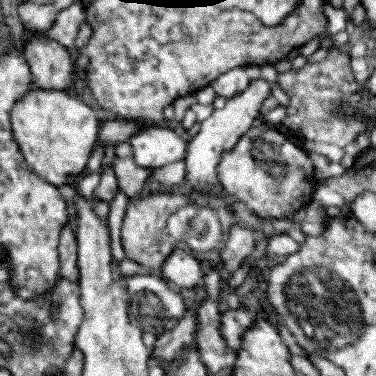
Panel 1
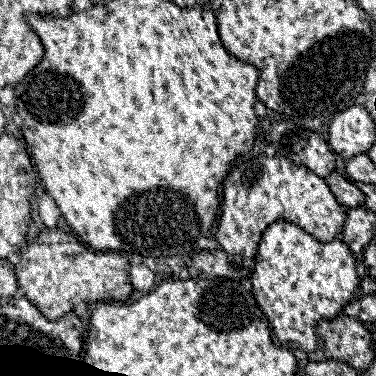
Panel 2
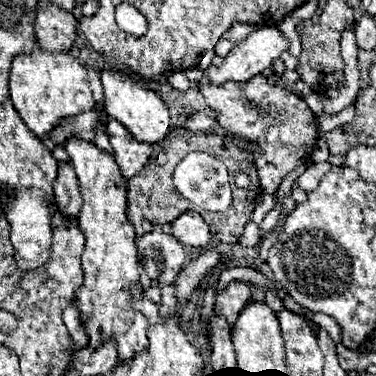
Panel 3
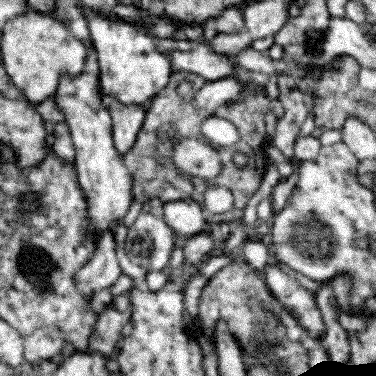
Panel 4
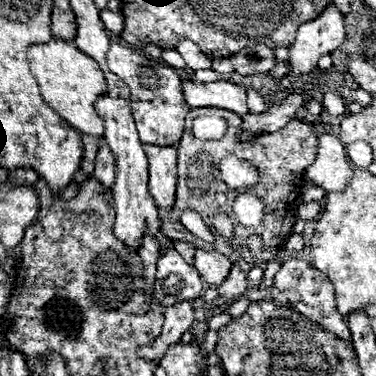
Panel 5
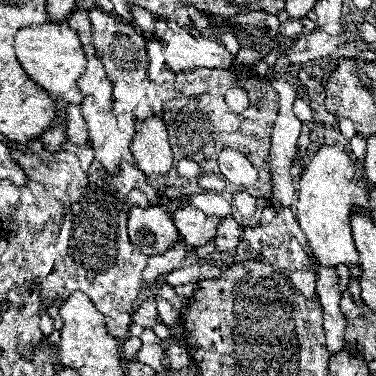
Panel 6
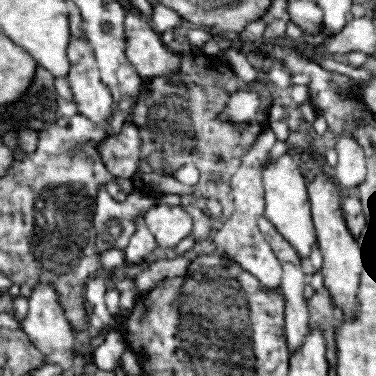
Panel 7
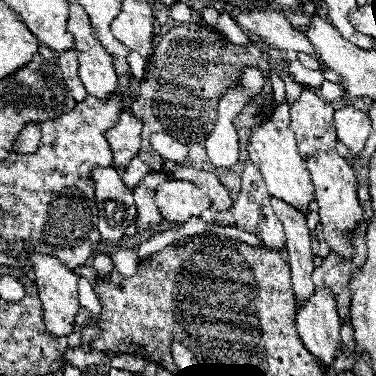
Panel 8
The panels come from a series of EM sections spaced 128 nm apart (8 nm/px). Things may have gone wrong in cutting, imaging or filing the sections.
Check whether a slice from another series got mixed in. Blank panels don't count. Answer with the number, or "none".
2

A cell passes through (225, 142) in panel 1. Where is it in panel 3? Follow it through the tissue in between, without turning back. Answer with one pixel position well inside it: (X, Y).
(257, 52)

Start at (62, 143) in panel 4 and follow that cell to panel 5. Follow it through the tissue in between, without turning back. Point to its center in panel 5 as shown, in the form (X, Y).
(104, 171)

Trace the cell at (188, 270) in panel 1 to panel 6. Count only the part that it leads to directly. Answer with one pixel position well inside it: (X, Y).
(197, 228)

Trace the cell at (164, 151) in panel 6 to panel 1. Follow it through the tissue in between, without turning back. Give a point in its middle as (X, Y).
(133, 180)

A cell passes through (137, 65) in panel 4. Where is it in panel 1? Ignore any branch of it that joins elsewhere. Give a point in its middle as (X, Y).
(155, 146)

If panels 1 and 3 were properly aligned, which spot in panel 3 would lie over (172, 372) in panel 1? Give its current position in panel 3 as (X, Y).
(170, 332)

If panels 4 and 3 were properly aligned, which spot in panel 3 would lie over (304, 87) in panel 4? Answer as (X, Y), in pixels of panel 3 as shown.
(318, 105)

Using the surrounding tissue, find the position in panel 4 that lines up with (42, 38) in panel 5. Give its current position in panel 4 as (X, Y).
(19, 1)

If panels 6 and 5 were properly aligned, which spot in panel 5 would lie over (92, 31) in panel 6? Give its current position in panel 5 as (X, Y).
(107, 46)

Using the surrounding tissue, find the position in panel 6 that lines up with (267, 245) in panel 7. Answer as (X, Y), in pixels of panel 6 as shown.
(302, 239)

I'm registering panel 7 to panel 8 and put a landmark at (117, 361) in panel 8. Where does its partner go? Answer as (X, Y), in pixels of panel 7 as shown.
(106, 374)

